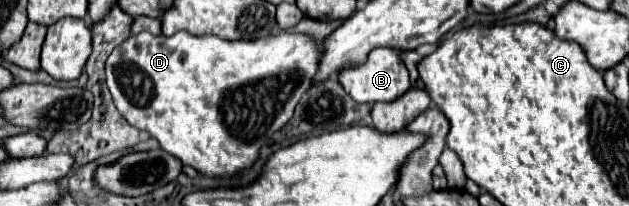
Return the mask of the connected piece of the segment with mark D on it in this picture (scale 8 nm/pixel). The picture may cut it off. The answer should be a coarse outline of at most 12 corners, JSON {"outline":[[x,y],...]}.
{"outline":[[303,33],[129,37],[115,107],[237,177],[311,87]]}

